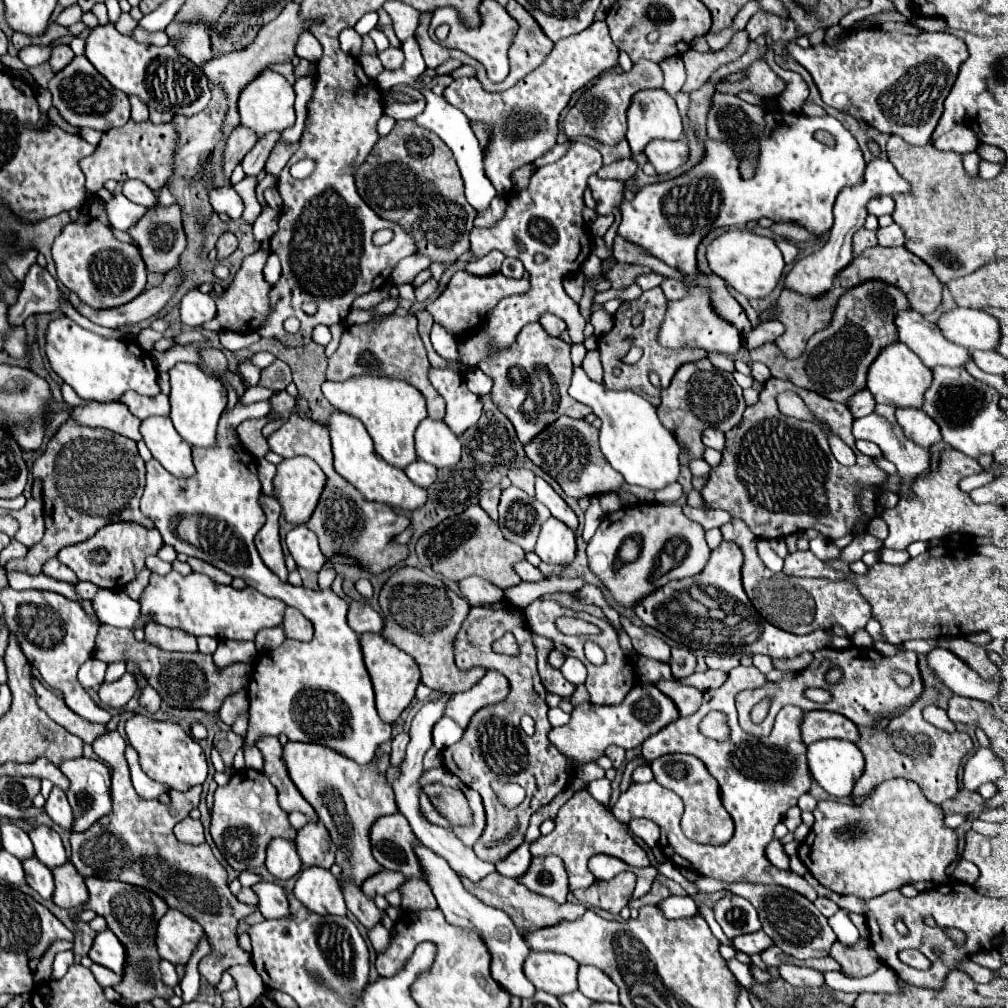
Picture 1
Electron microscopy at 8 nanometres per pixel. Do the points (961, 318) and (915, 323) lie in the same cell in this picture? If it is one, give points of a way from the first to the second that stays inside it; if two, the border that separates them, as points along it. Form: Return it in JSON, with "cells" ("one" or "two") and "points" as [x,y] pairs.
{"cells":"two","points":[[936,324],[941,336],[971,352]]}

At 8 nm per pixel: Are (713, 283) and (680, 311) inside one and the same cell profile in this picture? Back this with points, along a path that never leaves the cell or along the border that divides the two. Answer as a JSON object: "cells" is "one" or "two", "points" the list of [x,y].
{"cells":"two","points":[[695,280],[697,284],[700,284],[710,292],[712,309],[716,312],[716,315],[719,315],[720,319],[724,319],[728,323]]}

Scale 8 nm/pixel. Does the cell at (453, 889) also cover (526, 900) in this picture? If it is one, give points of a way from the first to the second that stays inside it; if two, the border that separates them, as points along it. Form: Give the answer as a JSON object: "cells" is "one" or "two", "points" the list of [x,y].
{"cells":"two","points":[[462,879],[464,887],[470,893],[473,893],[484,905],[503,911],[508,915],[514,922],[516,929],[520,932],[520,935],[525,938]]}

